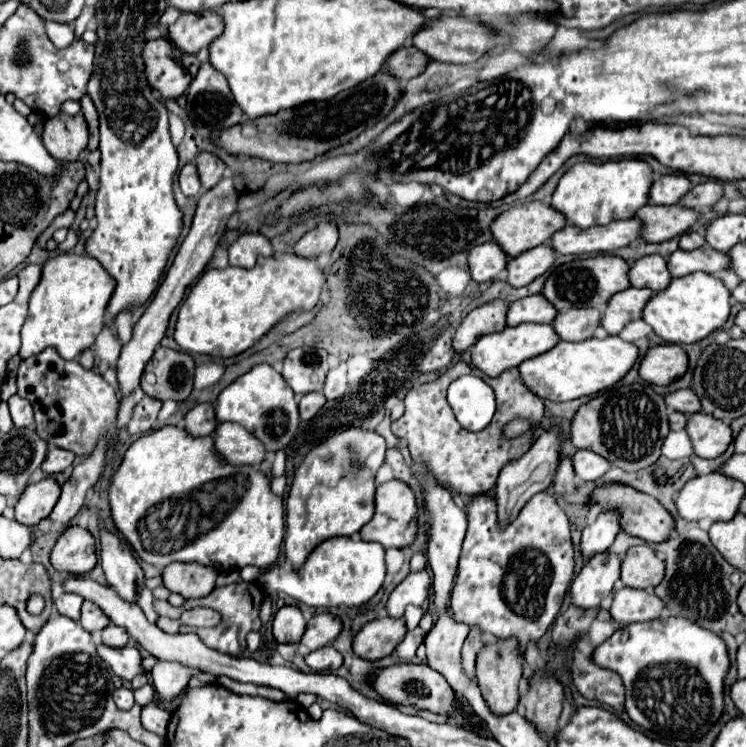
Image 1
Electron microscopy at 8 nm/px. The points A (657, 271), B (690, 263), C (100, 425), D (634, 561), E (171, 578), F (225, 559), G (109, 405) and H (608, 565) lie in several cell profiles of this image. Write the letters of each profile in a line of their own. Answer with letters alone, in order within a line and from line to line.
A
B
C G
D
E
F
H

